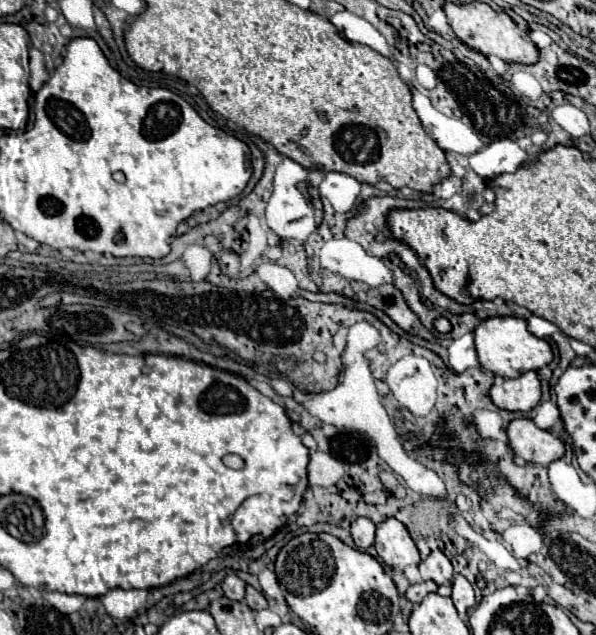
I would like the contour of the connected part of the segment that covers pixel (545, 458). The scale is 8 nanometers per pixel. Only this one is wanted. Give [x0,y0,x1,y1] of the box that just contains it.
[507,419,565,467]

